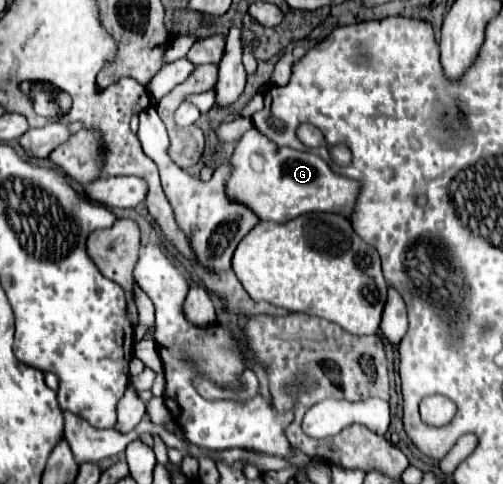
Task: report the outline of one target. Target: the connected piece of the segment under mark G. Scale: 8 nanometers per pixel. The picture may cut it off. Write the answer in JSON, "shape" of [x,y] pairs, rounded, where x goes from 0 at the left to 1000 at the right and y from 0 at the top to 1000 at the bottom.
{"shape":[[[497,267],[481,279],[453,337],[461,345],[457,370],[449,374],[453,411],[497,428],[497,436],[505,436],[505,444],[513,444],[521,457],[569,461],[573,452],[620,436],[660,436],[688,444],[704,428],[712,403],[712,378],[660,357],[648,333],[632,320],[577,304],[553,304],[509,267]]]}

